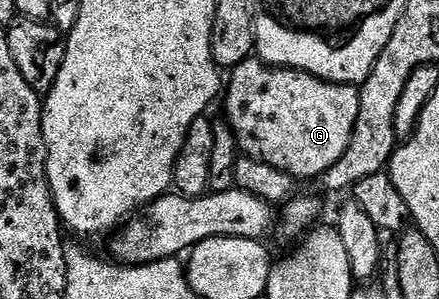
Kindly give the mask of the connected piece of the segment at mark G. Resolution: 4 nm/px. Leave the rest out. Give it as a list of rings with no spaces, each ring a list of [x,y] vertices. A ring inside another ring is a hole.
[[[258,56],[246,58],[241,64],[234,66],[230,74],[231,79],[228,82],[226,79],[225,82],[225,118],[235,131],[239,149],[246,157],[273,164],[289,172],[292,179],[299,180],[318,179],[343,155],[359,115],[359,92],[354,85],[326,82],[324,78],[290,66],[268,65]]]

